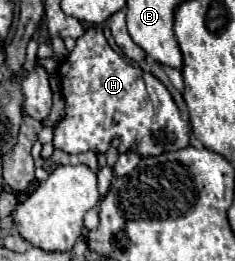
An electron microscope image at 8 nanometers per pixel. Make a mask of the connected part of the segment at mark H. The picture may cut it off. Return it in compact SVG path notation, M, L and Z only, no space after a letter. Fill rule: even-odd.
M90 28L84 32L84 36L76 40L76 48L60 64L60 82L62 82L62 94L66 100L66 116L54 128L54 148L56 150L64 150L68 154L82 154L82 152L92 150L100 154L110 148L114 138L120 140L120 146L118 146L120 152L136 150L140 156L158 156L162 152L180 150L188 146L190 126L180 118L180 112L170 92L166 90L166 86L150 72L144 72L142 68L126 64L126 60L120 58L108 46L100 28Z

